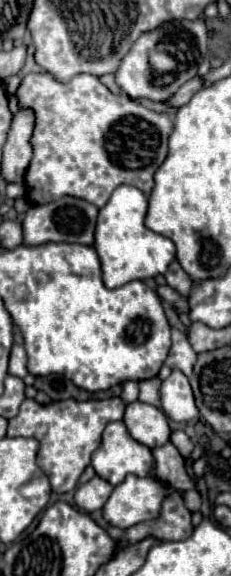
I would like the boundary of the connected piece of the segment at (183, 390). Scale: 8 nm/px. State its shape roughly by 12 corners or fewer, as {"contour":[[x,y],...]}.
{"contour":[[177,369],[161,381],[167,417],[189,423],[199,417],[191,385]]}

